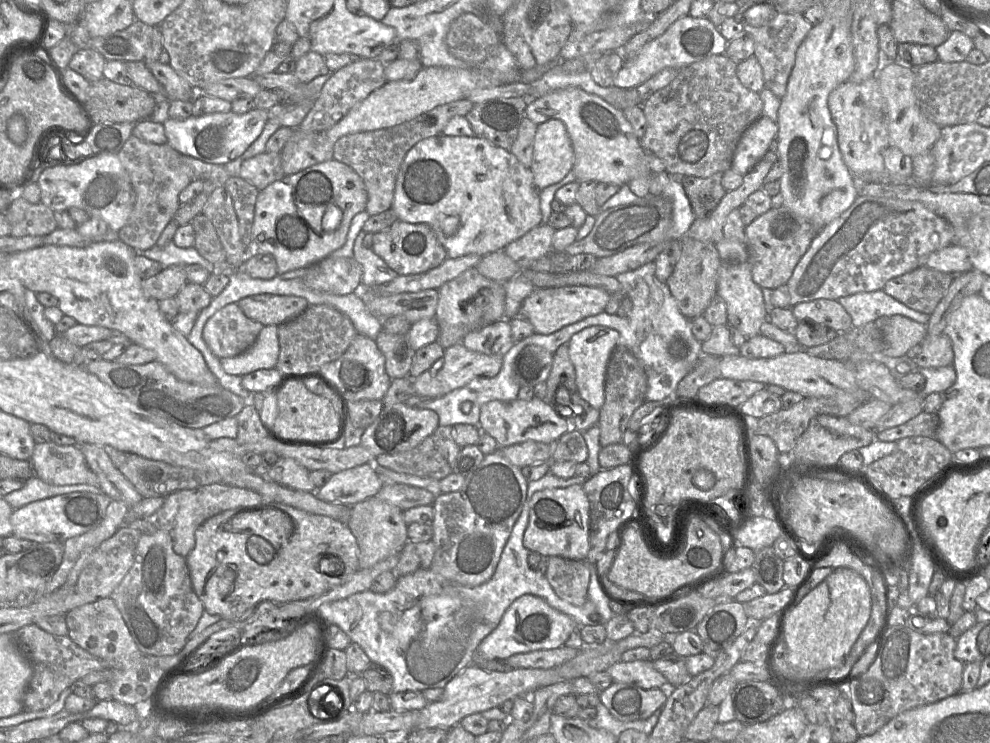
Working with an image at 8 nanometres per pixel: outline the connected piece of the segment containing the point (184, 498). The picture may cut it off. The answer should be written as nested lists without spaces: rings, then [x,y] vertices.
[[[214,483],[194,489],[185,489],[165,497],[163,505],[155,513],[158,529],[166,531],[172,539],[176,554],[186,557],[195,547],[196,529],[210,517],[239,507],[255,507],[264,503],[263,497],[249,489]]]

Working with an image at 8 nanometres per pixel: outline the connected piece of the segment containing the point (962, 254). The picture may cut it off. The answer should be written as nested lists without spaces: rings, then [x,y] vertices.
[[[955,242],[931,253],[923,266],[951,275],[959,275],[973,269],[968,250]]]

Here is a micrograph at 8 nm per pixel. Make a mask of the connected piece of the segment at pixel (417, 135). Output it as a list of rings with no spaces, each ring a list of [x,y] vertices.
[[[459,99],[438,106],[403,124],[346,135],[334,143],[333,159],[351,167],[366,186],[366,211],[370,216],[392,208],[396,179],[408,151],[419,141],[440,135],[450,119],[455,116],[465,117],[473,106],[474,104],[469,99]]]

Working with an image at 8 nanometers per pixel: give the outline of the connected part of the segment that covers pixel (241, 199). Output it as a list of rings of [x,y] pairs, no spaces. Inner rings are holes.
[[[230,177],[223,187],[229,192],[238,219],[241,240],[247,250],[252,243],[255,203],[259,190],[245,179]]]

